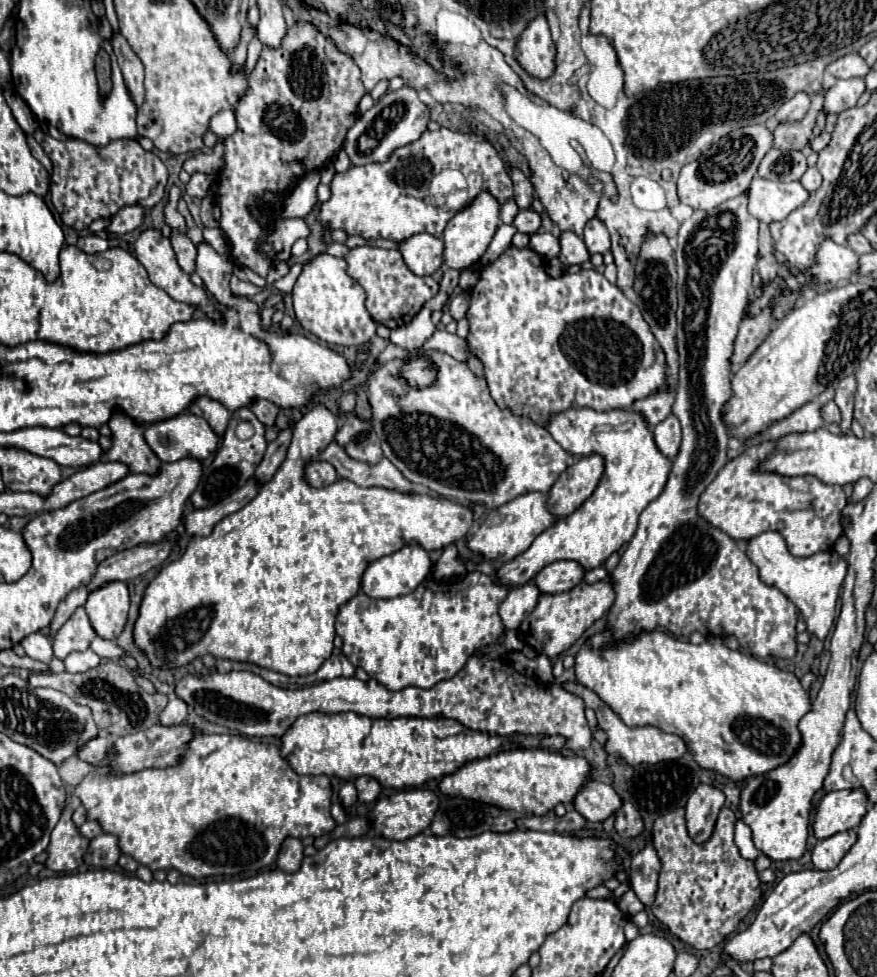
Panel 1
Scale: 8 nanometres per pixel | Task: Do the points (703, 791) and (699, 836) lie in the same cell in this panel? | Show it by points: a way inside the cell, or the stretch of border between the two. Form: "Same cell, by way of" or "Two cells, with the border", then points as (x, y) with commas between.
Same cell, by way of (717, 802), (703, 836)

